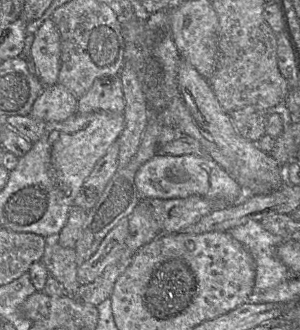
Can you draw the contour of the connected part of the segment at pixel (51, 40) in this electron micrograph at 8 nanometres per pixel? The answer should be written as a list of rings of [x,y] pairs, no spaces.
[[[47,19],[34,35],[30,59],[34,62],[44,86],[56,84],[61,64],[59,31],[52,19]]]

